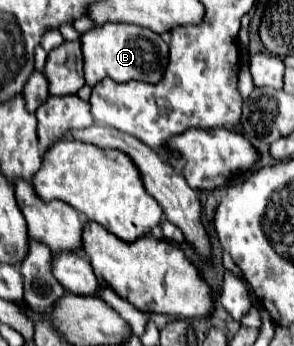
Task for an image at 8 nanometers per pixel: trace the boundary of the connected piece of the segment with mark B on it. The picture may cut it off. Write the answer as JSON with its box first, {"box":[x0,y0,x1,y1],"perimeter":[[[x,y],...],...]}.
{"box":[80,23,168,87],"perimeter":[[[106,23],[102,27],[94,27],[80,35],[82,55],[84,55],[84,75],[86,83],[94,87],[104,77],[114,81],[146,81],[158,83],[166,69],[168,61],[168,45],[160,39],[158,33],[150,29],[142,29],[138,25],[126,23]]]}

